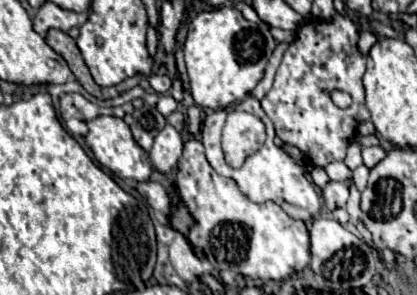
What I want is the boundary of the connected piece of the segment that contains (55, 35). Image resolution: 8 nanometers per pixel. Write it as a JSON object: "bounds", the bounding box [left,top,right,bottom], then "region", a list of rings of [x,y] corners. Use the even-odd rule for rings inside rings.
{"bounds":[46,30,102,98],"region":[[[48,30],[46,42],[48,42],[48,46],[50,46],[54,52],[58,52],[58,54],[66,60],[66,64],[68,64],[68,68],[72,70],[72,74],[76,76],[76,80],[78,80],[92,96],[102,98],[102,90],[100,90],[100,86],[96,86],[96,82],[92,80],[90,70],[88,70],[88,66],[84,64],[84,58],[82,58],[76,42],[74,42],[66,32],[62,32],[62,30]]]}

